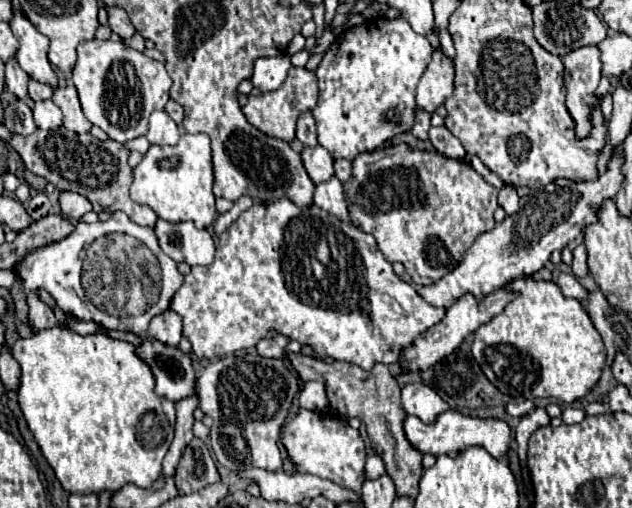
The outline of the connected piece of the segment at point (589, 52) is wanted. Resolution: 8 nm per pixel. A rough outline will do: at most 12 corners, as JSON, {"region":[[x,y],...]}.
{"region":[[581,47],[563,57],[567,109],[577,137],[591,131],[601,53]]}

